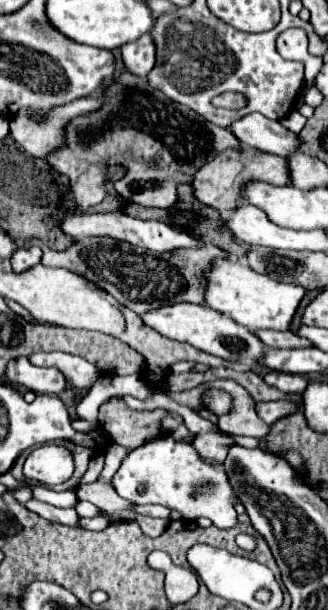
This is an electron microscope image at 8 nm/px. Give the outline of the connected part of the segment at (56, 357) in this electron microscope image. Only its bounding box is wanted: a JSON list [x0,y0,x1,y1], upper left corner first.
[30,353,98,391]

